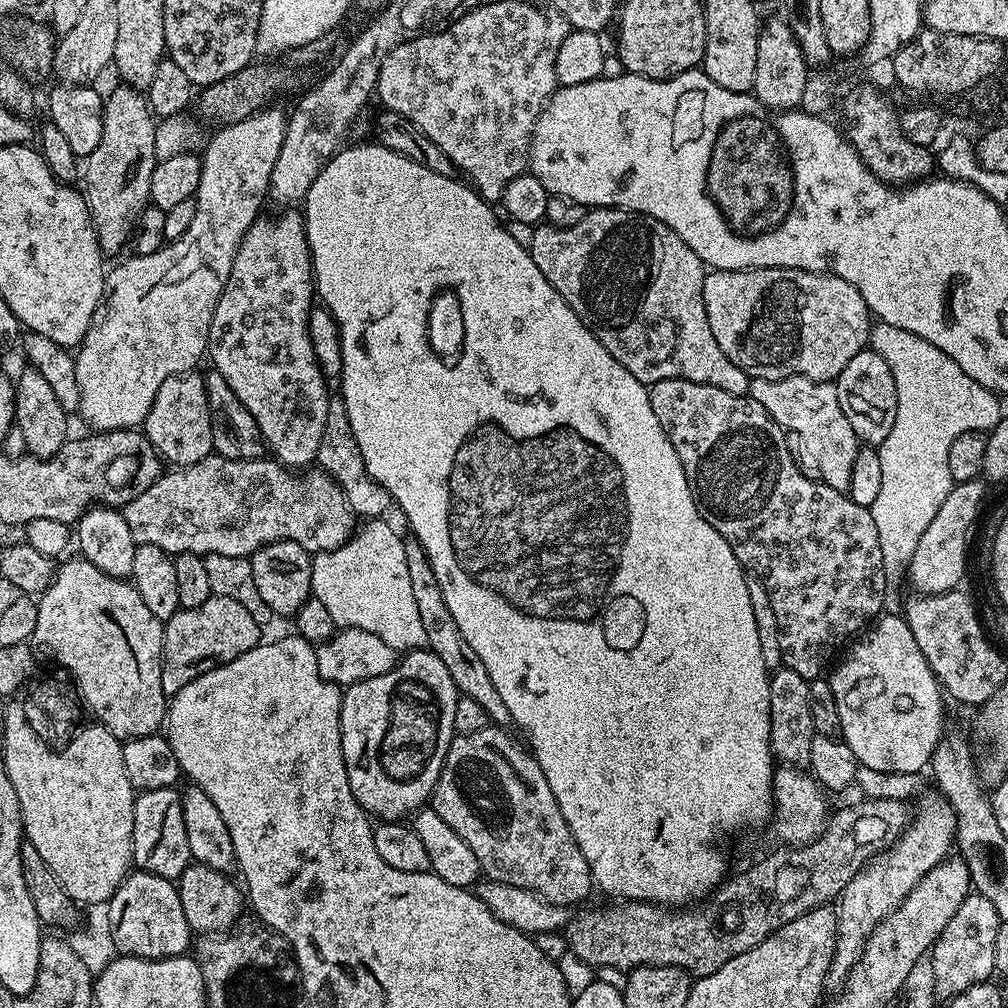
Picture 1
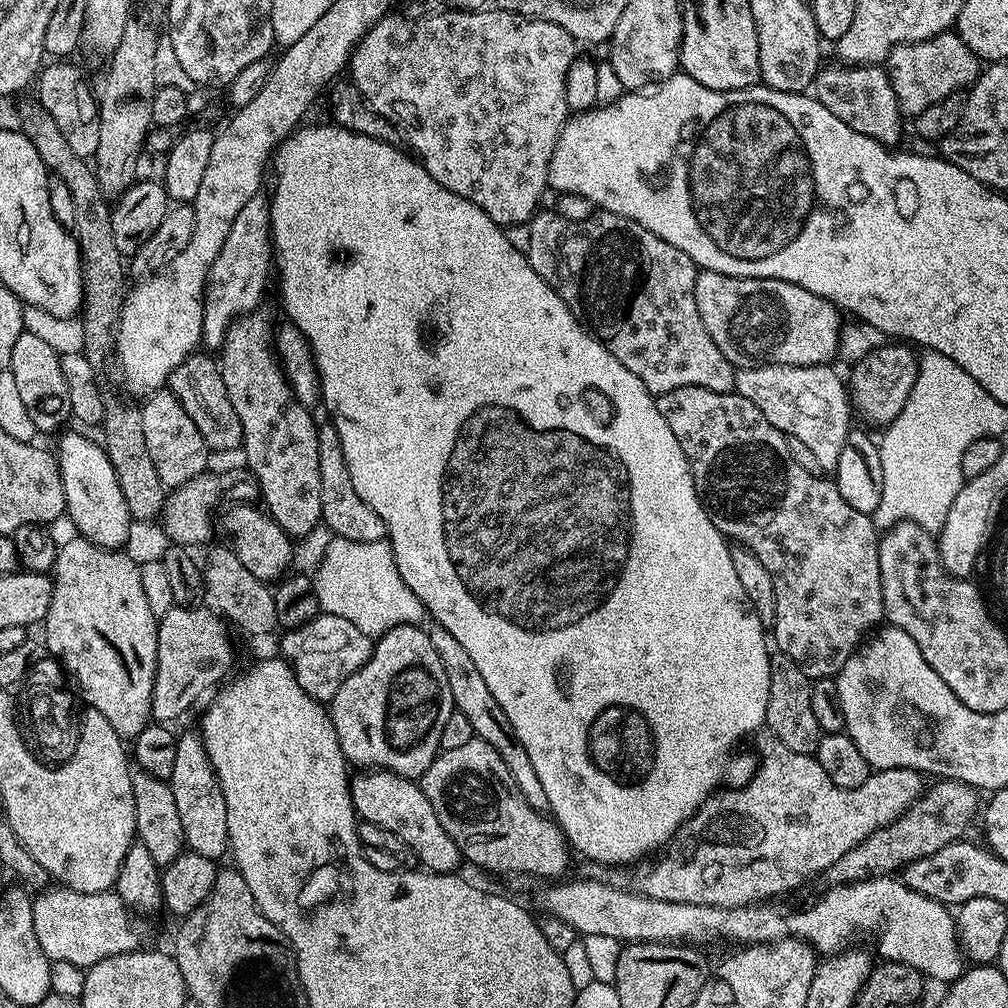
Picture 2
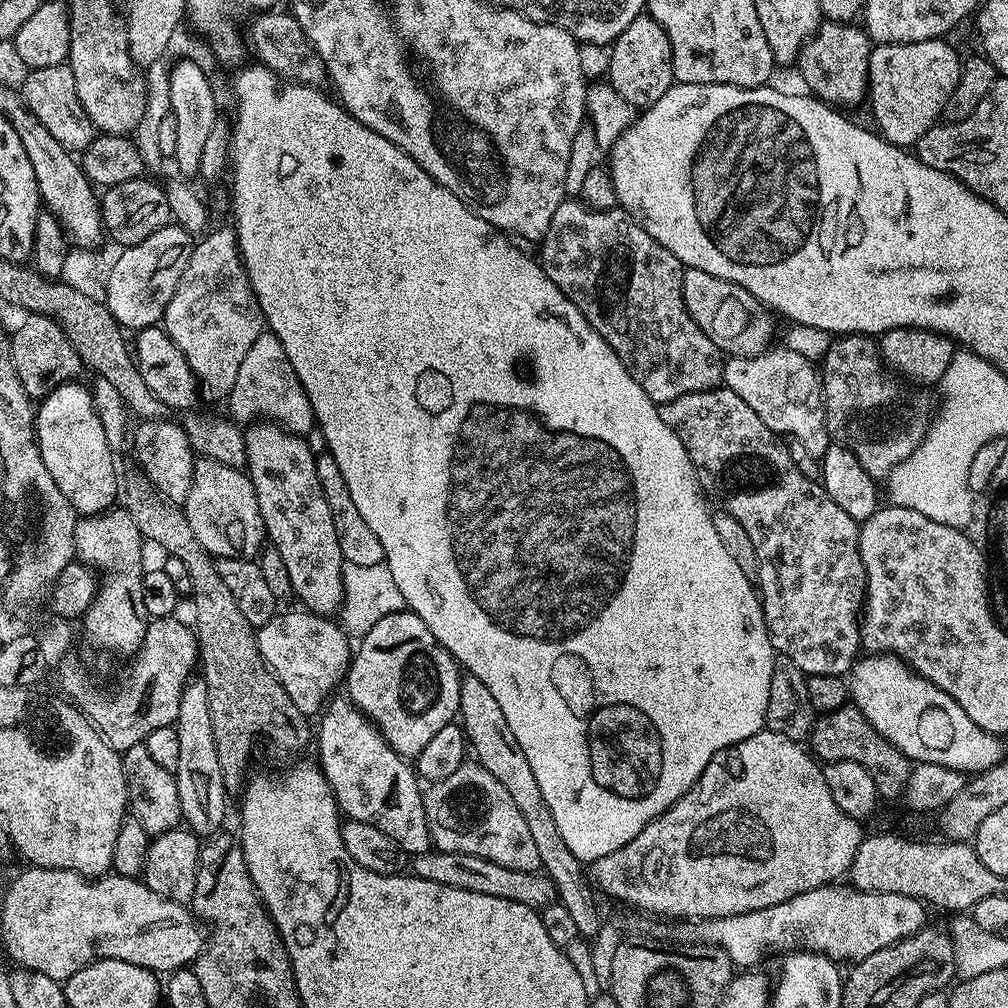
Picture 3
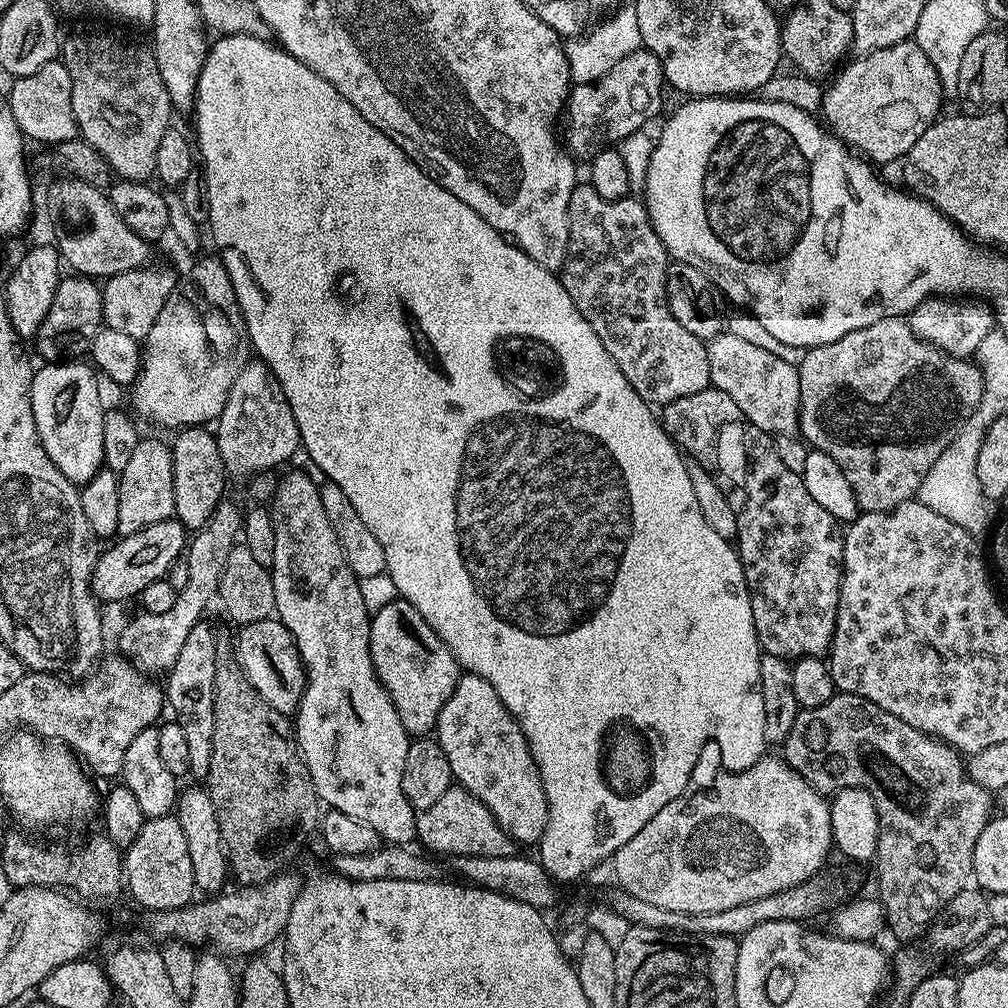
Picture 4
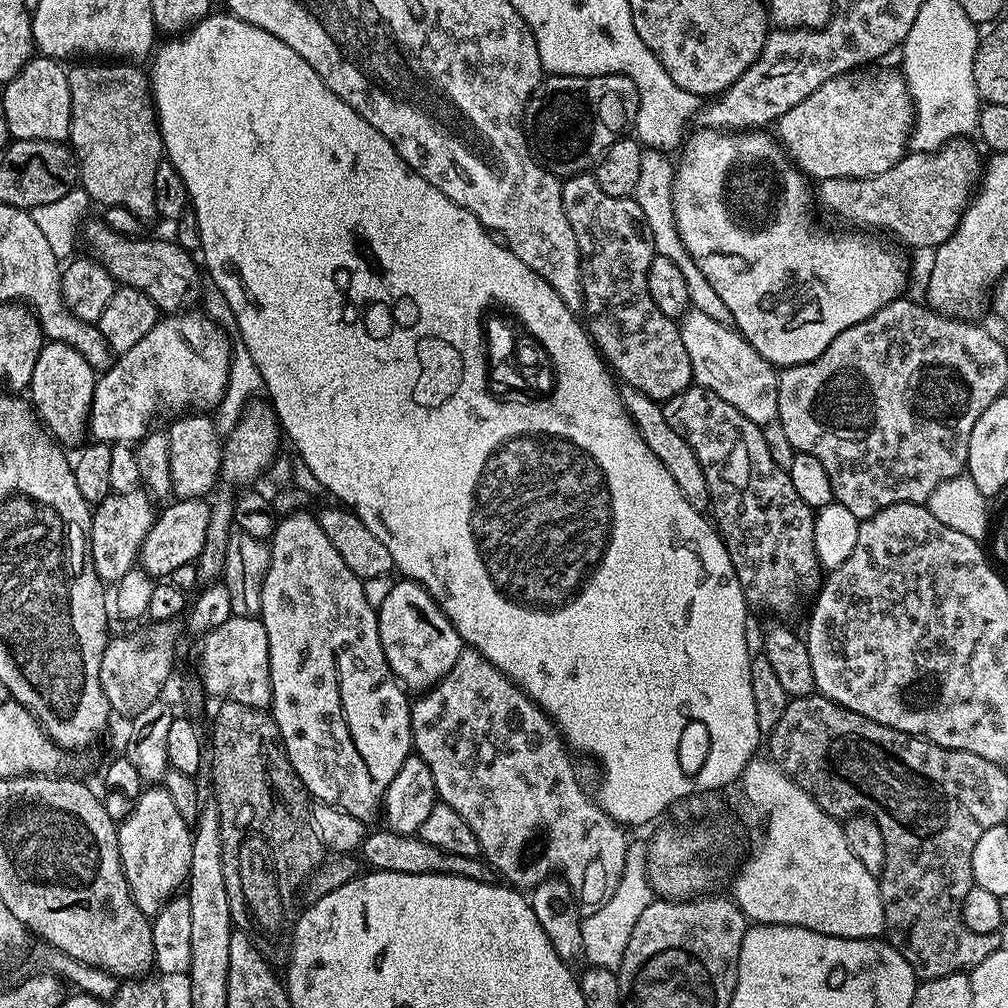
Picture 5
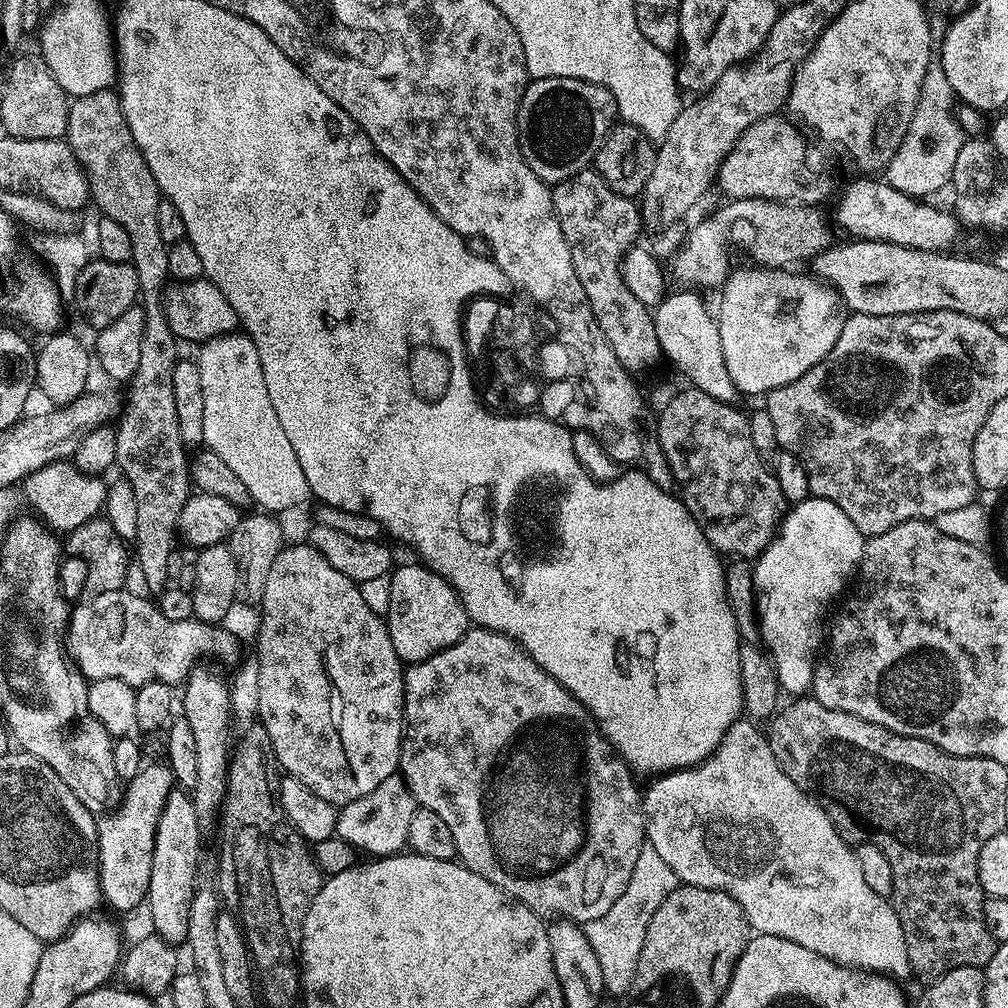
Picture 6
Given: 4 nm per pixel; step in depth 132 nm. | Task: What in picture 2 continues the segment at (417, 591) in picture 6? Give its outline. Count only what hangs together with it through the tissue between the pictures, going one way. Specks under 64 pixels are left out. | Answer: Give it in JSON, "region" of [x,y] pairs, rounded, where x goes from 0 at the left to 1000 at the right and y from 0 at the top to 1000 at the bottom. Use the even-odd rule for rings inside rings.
{"region":[[[400,619],[394,623],[389,623],[382,631],[376,632],[369,640],[369,648],[362,659],[358,661],[351,669],[347,669],[347,673],[343,673],[343,677],[339,677],[339,681],[335,681],[335,688],[331,688],[331,692],[327,695],[327,709],[329,719],[335,728],[335,736],[342,754],[346,759],[355,761],[357,764],[380,764],[382,766],[390,766],[402,772],[416,772],[420,770],[422,764],[427,760],[427,756],[431,756],[437,749],[437,733],[438,732],[438,724],[442,720],[442,716],[446,712],[446,708],[450,705],[448,689],[446,688],[446,677],[442,677],[442,665],[438,661],[438,653],[435,653],[435,645],[431,645],[431,637],[427,637],[425,627],[420,622],[412,619]]]}

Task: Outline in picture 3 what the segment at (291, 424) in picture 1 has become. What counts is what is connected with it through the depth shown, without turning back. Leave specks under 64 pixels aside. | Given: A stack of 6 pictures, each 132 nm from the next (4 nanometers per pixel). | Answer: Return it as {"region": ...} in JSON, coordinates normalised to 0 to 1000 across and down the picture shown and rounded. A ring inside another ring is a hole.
{"region":[[[254,419],[242,429],[244,467],[250,475],[252,490],[256,494],[256,506],[269,543],[280,550],[280,558],[288,568],[290,591],[298,594],[303,604],[313,611],[332,612],[341,598],[341,551],[335,542],[335,530],[327,502],[323,502],[323,490],[315,478],[314,449],[305,440],[301,432],[285,429],[277,421]]]}

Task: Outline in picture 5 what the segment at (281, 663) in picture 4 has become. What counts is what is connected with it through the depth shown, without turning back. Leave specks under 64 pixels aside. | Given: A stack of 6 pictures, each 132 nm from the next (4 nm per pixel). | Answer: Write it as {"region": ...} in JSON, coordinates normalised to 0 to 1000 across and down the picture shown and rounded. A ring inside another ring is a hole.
{"region":[[[229,611],[215,623],[201,628],[198,639],[198,676],[197,682],[207,691],[219,690],[217,693],[232,698],[243,698],[249,702],[265,703],[270,696],[268,681],[268,663],[266,653],[266,634],[262,618],[252,611]]]}

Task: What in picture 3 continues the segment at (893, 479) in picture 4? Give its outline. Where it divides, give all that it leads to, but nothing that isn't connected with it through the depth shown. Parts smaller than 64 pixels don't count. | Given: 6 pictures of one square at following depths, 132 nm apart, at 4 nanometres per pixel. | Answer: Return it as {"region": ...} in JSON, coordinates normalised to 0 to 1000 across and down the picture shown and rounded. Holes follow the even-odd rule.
{"region":[[[837,331],[826,336],[815,358],[815,384],[822,434],[844,446],[865,476],[880,477],[887,462],[901,454],[921,430],[923,412],[917,406],[916,388],[883,368],[864,333]]]}

